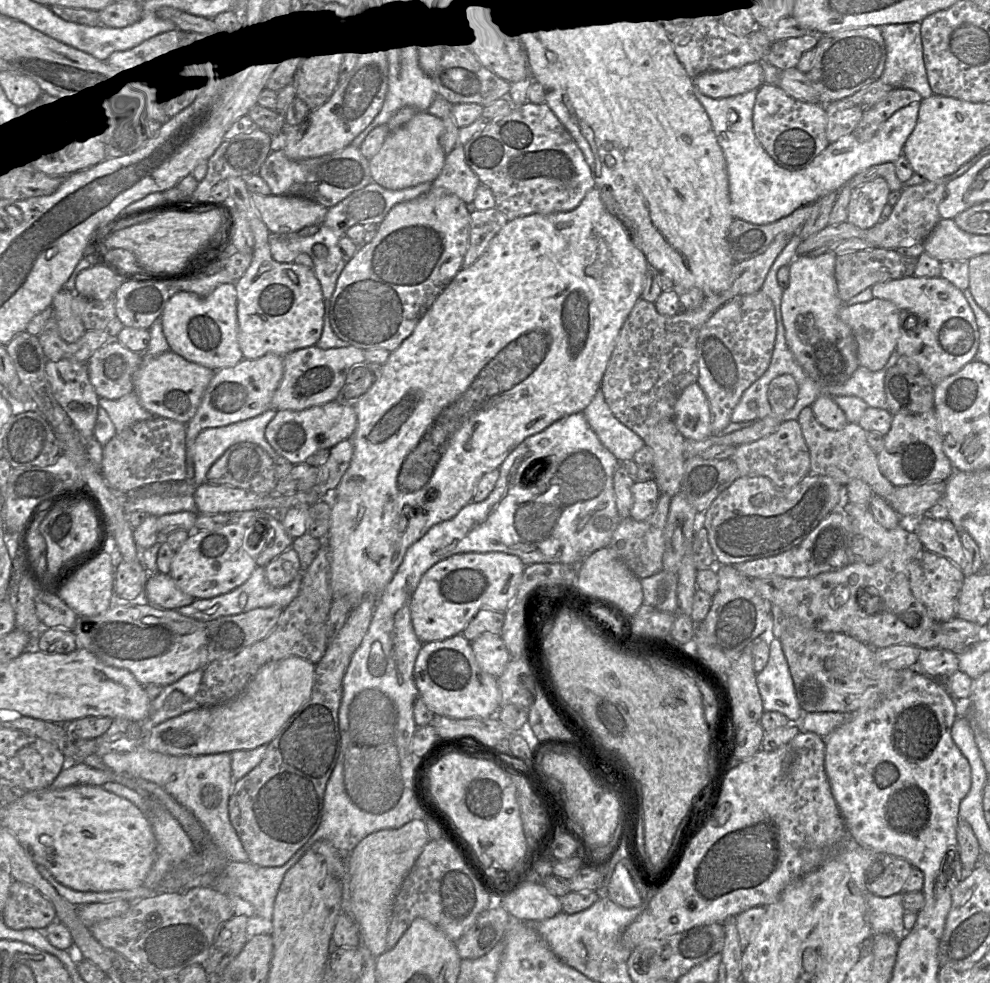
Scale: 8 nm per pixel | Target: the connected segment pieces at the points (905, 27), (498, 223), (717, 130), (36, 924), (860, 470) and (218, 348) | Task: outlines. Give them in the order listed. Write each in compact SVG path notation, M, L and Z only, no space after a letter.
M921 22L895 23L878 26L883 35L887 57L880 79L893 88L907 88L918 92L923 99L933 95L923 59Z
M495 207L487 210L475 210L469 214L469 243L461 269L472 265L482 255L493 237L508 222Z
M693 86L693 93L705 109L716 139L724 153L729 181L730 212L733 218L757 225L773 223L790 215L804 205L812 204L831 192L840 191L853 176L871 166L886 162L894 163L903 154L904 144L916 126L920 110L920 102L903 107L891 115L870 140L861 142L852 133L847 134L830 143L807 167L790 171L779 166L767 154L754 134L752 118L757 92L758 89L753 89L735 96L712 98L702 94L696 86Z
M15 880L10 886L2 917L14 930L43 930L57 919L55 908L45 896L33 886Z
M805 407L798 416L802 434L810 452L810 473L828 476L841 485L847 485L853 479L861 479L866 482L875 495L879 495L884 500L893 493L895 486L882 474L878 465L878 454L867 442L866 431L857 423L847 423L840 430L831 430L822 426L816 419L812 408Z
M233 283L221 284L205 297L179 291L167 301L160 317L170 350L190 362L217 371L235 366L244 358L238 343L237 292Z

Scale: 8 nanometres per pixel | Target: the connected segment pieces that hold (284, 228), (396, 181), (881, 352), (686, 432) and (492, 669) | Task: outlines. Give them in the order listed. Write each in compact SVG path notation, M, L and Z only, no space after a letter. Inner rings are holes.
M251 193L251 197L271 234L297 233L306 226L322 224L328 211L328 208L318 202L300 196Z
M418 111L409 122L389 132L382 147L369 160L373 182L391 190L401 190L425 182L433 182L440 174L446 153L439 143L443 120L428 111Z
M873 298L855 305L843 305L839 311L840 319L853 332L857 343L857 357L861 367L871 371L884 368L889 357L896 349L900 336L899 309L891 301Z
M698 382L687 386L679 396L674 419L685 439L701 441L712 435L709 403Z
M482 634L471 642L475 659L480 668L498 678L510 660L510 654L499 634Z

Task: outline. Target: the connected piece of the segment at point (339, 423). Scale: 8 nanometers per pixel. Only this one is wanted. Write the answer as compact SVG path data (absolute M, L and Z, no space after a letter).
M334 400L303 410L276 410L265 429L265 437L280 456L297 465L307 463L307 458L319 450L329 450L339 442L350 439L356 426L354 405Z

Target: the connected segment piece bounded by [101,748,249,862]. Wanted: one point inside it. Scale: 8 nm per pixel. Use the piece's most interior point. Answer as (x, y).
(203, 783)

